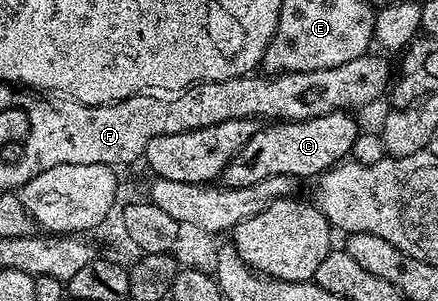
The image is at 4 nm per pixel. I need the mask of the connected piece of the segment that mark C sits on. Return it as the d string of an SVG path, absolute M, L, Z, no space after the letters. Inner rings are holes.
M337 110L303 122L278 120L263 125L222 170L221 183L228 187L248 187L276 175L292 175L300 180L320 176L349 155L360 133L360 126L354 123L354 118L353 113Z

